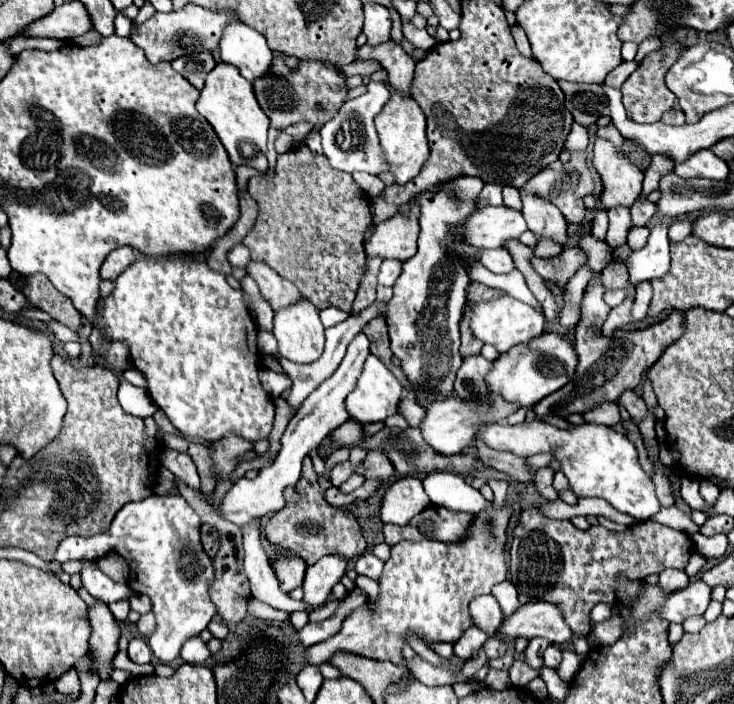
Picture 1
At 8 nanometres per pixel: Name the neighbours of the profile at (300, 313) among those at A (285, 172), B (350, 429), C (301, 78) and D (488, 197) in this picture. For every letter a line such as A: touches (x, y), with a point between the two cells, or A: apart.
A: touches (312, 303)
B: apart
C: apart
D: apart

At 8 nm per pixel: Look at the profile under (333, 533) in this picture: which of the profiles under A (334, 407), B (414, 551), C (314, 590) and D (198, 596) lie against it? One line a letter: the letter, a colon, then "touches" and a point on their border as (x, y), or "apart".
A: touches (300, 471)
B: apart
C: touches (326, 555)
D: apart

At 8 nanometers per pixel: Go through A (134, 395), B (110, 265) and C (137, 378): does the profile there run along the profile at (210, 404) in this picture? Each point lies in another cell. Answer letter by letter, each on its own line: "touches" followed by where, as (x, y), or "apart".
A: touches (152, 399)
B: touches (126, 267)
C: touches (143, 375)

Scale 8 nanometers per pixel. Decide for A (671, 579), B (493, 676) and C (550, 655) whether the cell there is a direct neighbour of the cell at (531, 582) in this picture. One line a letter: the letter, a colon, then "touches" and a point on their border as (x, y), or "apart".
A: touches (671, 568)
B: apart
C: apart

